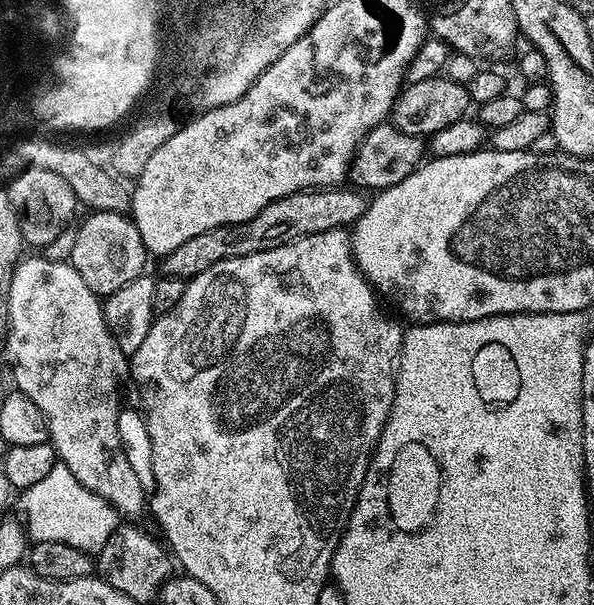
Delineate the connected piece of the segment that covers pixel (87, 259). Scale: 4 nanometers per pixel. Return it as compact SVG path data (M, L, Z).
M90 212L82 225L76 226L75 247L71 247L69 264L83 275L83 283L98 297L106 299L127 283L146 272L145 244L137 230L136 221L123 213Z

